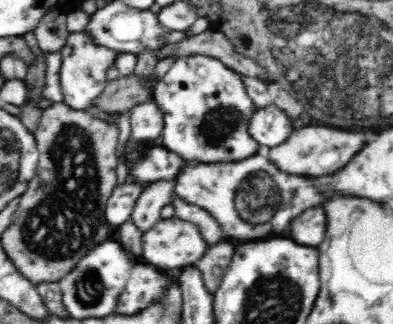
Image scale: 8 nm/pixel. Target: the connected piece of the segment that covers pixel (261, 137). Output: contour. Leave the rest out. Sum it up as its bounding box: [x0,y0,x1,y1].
[249,104,295,149]

